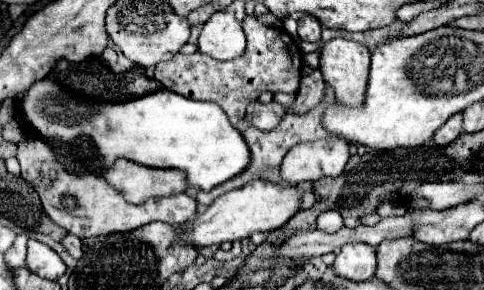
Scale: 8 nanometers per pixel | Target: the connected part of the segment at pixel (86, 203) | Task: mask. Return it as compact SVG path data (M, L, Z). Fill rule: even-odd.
M25 141L19 143L17 161L21 165L21 177L31 183L31 187L39 193L45 213L61 227L65 227L71 235L79 239L109 235L109 233L125 233L133 231L141 225L163 221L169 225L181 225L185 221L193 221L197 213L197 201L187 193L177 193L171 197L153 197L143 205L127 203L111 185L105 185L105 179L99 175L73 175L63 169L57 161L53 147L47 141Z

